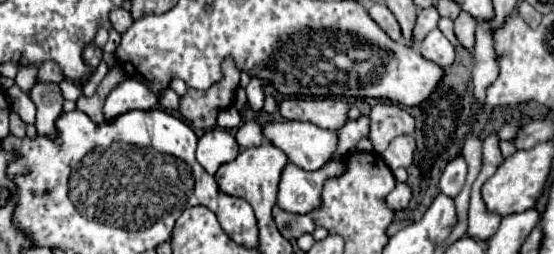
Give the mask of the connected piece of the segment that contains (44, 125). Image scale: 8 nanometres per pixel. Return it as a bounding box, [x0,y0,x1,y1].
[29,84,63,140]

